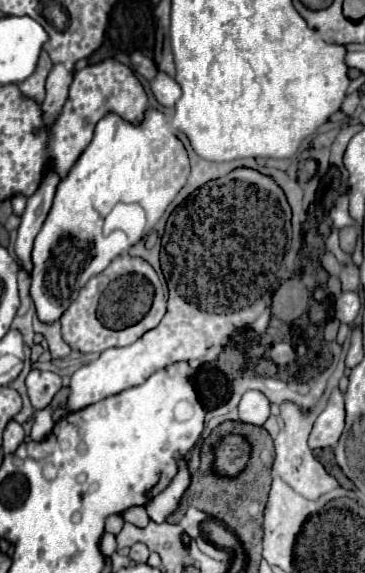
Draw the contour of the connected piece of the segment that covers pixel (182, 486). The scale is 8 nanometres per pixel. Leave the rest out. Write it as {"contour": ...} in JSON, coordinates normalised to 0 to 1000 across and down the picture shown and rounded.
{"contour":[[[496,805],[496,808],[490,808],[490,825],[485,825],[485,832],[463,843],[463,850],[458,850],[452,857],[441,857],[441,860],[403,881],[403,895],[408,895],[408,902],[414,902],[425,913],[458,909],[458,902],[485,892],[490,874],[496,874],[507,853],[518,850],[518,839],[523,839],[523,832],[518,832],[518,822],[512,822],[512,808]]]}

